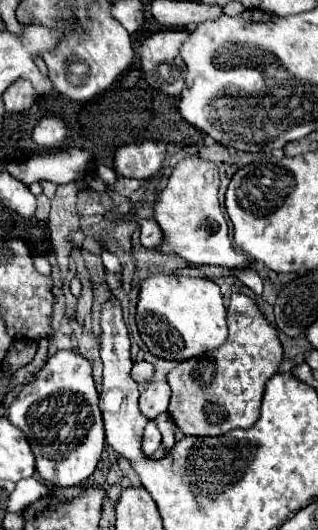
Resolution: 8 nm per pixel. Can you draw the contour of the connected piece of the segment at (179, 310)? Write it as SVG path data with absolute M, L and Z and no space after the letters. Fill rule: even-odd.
M159 274L141 282L137 326L141 340L153 356L183 362L223 346L227 340L227 310L219 286L209 278Z

